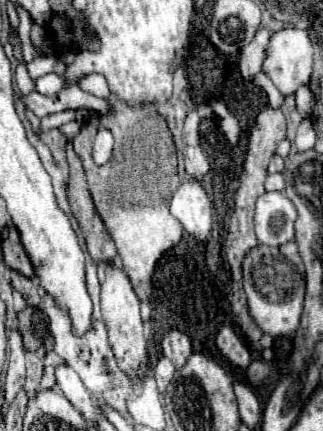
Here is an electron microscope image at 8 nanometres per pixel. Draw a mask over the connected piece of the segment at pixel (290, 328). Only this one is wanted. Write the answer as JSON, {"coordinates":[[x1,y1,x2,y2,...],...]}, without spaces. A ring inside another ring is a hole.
{"coordinates":[[287,241,279,247,259,243,255,249,247,251,241,269,247,307,251,309,251,317,255,317,255,323,263,329,263,333,269,333,273,337,295,333,299,327,305,297,305,267,297,253,297,243]]}

